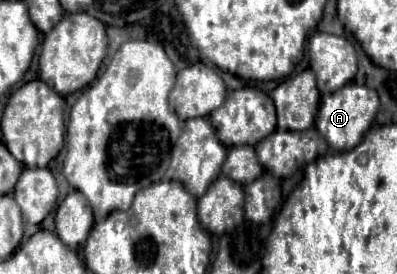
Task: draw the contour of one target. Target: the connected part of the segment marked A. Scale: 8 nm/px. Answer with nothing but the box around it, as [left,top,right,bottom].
[316,82,378,150]

